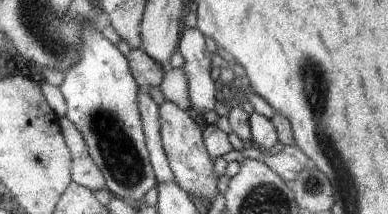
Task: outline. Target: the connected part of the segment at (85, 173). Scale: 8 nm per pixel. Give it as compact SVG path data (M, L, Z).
M58 117L61 134L69 148L72 160L71 180L88 188L91 192L107 189L100 168L95 166L89 148L85 144L85 138L80 130L67 117Z

